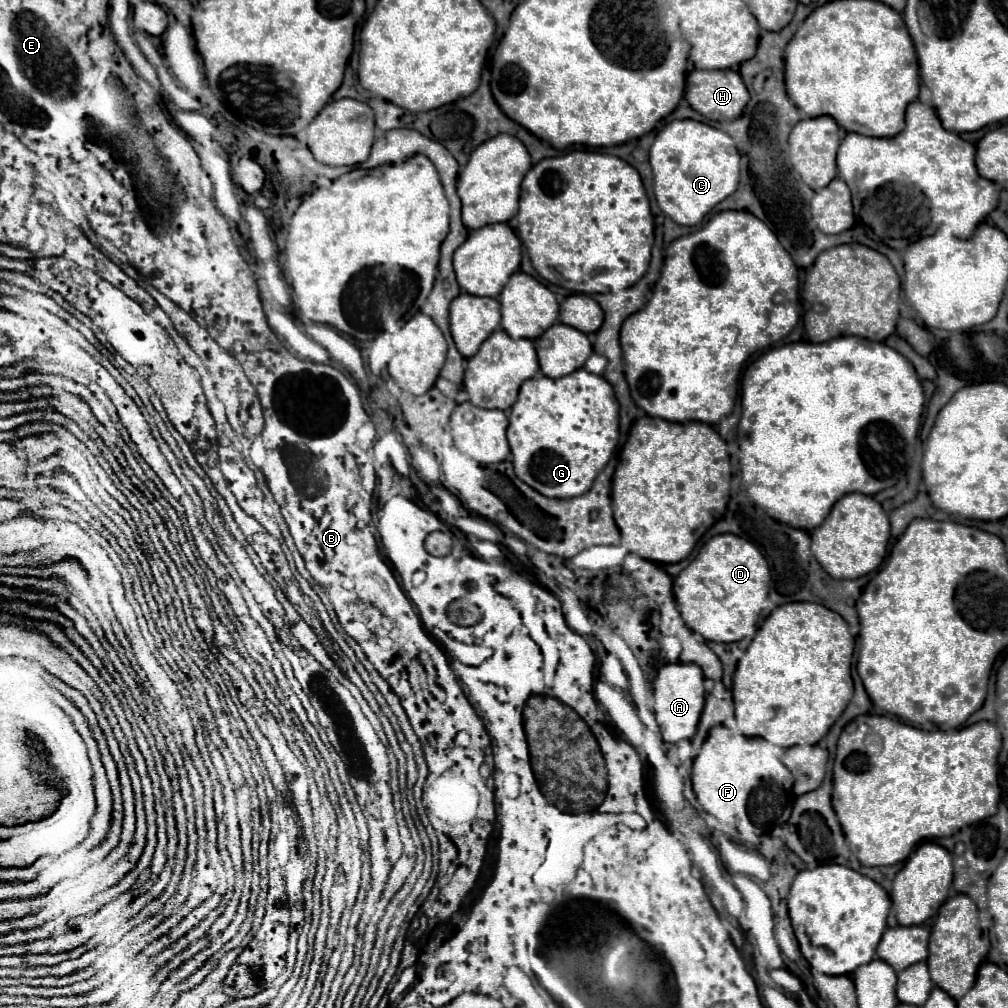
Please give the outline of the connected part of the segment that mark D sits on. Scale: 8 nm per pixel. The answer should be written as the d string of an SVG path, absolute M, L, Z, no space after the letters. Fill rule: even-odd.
M718 534L710 538L700 554L690 562L690 566L682 570L678 578L674 578L674 596L684 622L710 642L738 642L750 636L756 630L768 588L770 568L766 558L752 542L736 534ZM702 580L720 584L726 592L726 598L714 598L714 594L702 584Z

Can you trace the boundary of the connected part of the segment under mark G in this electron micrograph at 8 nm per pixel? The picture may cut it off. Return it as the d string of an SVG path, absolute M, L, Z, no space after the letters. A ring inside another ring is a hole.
M584 368L568 374L568 376L562 376L562 378L548 378L548 376L534 376L530 380L526 380L522 386L520 386L520 394L518 394L518 400L516 404L512 406L510 410L510 426L508 426L508 444L510 444L510 450L512 450L512 464L514 464L514 472L520 480L524 480L530 488L534 488L536 492L540 492L542 496L548 496L548 498L574 498L574 496L580 496L584 492L588 492L592 488L592 482L594 478L602 472L602 468L608 464L616 444L618 444L618 436L620 436L620 420L618 420L618 400L614 396L614 390L612 386L602 378L602 376L596 376L596 374L590 374L586 372Z

